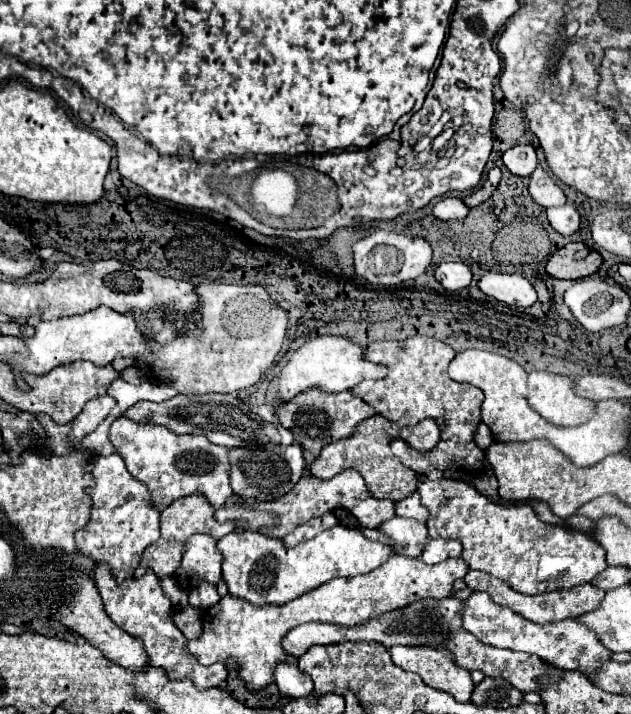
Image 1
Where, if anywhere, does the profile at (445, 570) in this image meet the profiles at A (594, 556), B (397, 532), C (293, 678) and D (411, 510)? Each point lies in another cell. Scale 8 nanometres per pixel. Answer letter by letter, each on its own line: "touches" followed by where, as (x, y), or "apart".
A: touches (465, 562)
B: touches (406, 555)
C: touches (276, 665)
D: apart

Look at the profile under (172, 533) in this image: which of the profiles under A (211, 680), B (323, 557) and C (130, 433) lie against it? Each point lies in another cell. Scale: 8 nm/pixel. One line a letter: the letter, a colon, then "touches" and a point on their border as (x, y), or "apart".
A: touches (146, 571)
B: touches (225, 534)
C: touches (190, 495)

